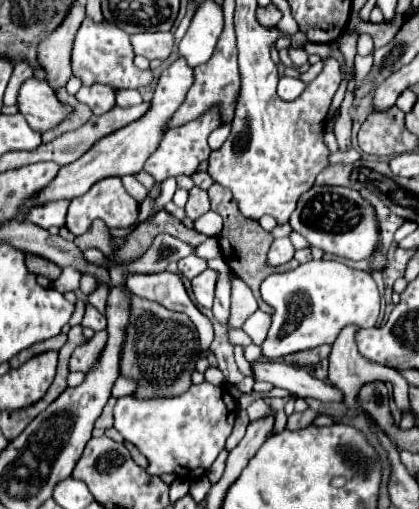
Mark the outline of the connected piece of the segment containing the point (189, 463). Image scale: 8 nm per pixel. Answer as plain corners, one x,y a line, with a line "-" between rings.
203,382
173,398
117,398
113,426
149,460
149,474
167,472
181,478
199,478
211,468
219,452
225,448
225,440
229,438
235,422
235,410
237,402
225,388

